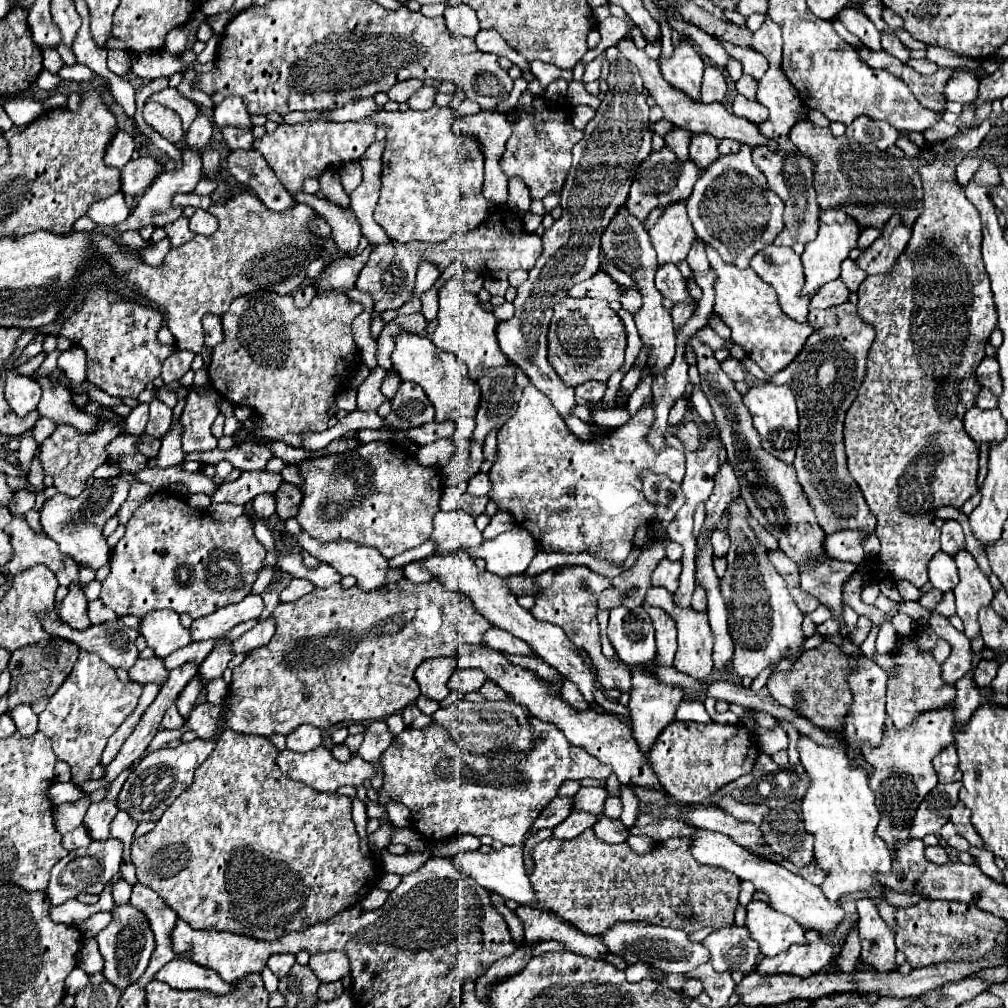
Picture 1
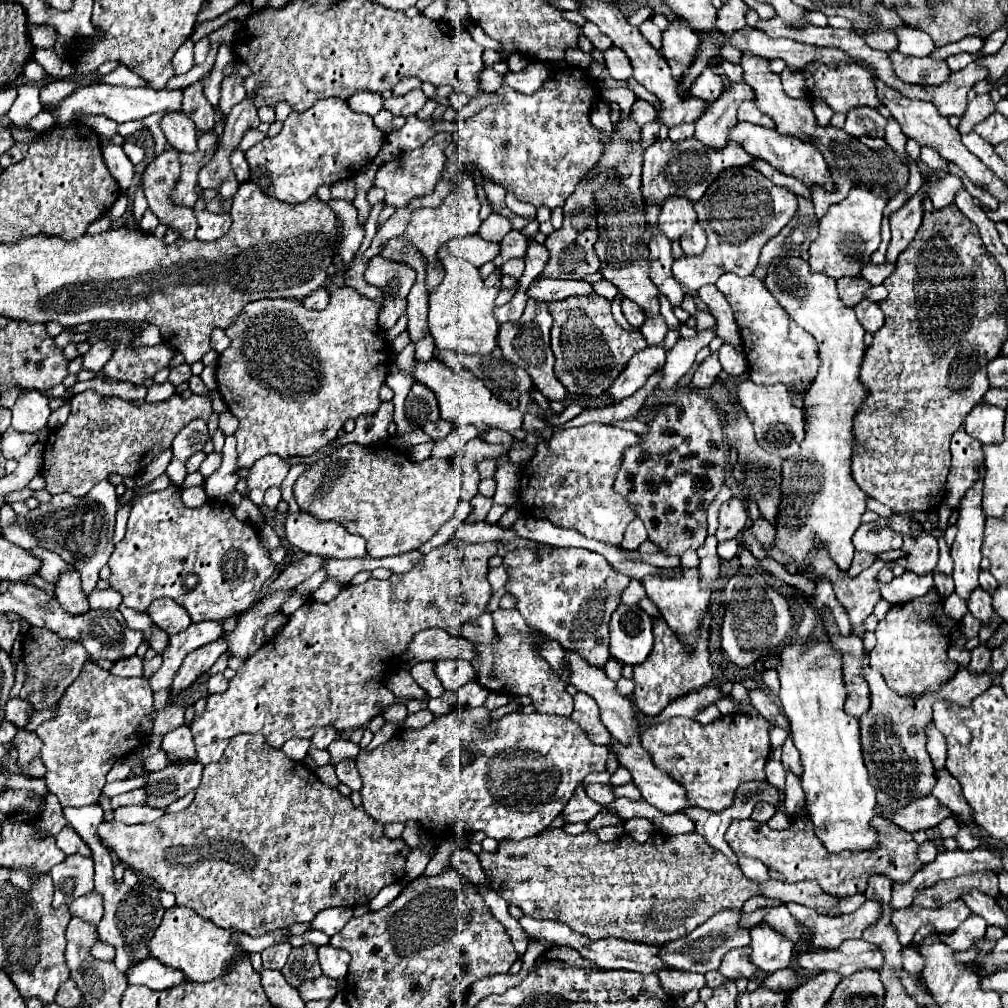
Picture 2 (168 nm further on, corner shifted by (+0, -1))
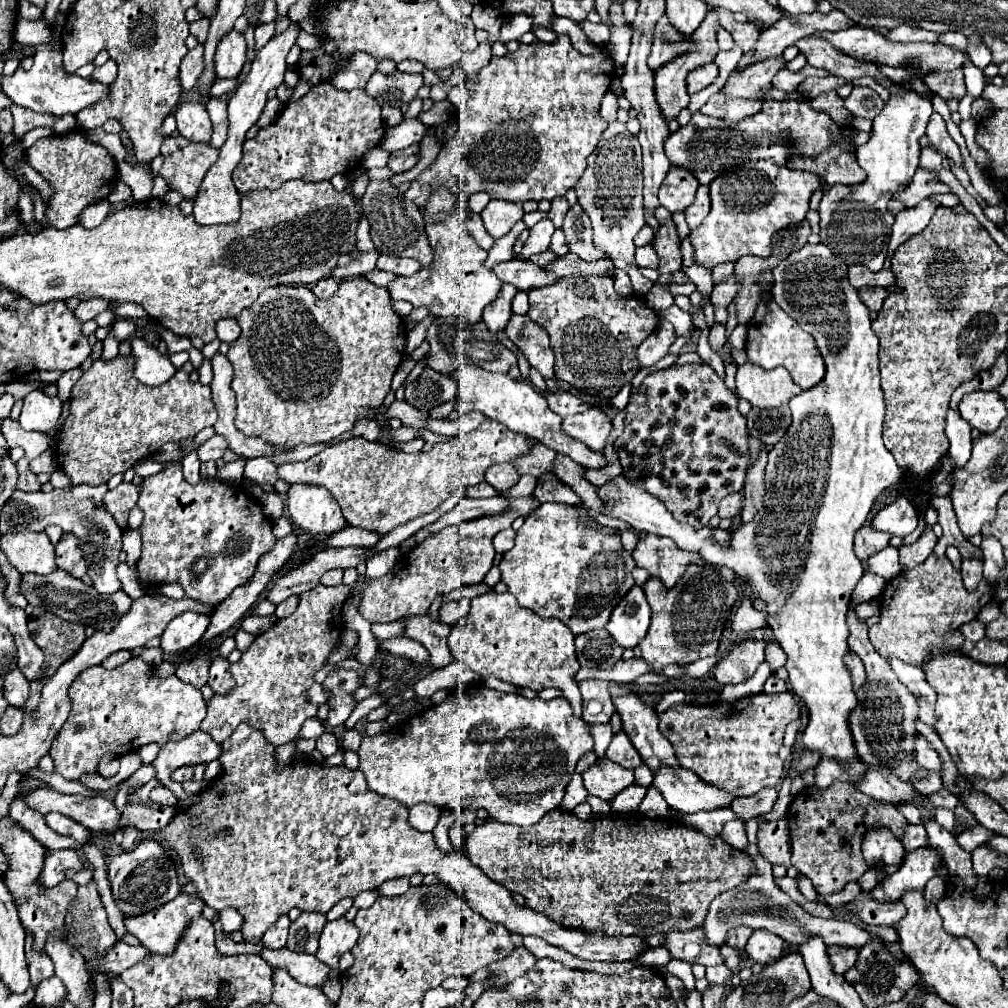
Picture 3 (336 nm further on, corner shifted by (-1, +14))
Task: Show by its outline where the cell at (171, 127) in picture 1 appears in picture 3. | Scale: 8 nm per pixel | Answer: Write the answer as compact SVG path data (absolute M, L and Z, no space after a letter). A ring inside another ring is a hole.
M181 103L175 109L177 129L183 137L195 143L209 143L209 133L213 133L205 105L201 103Z

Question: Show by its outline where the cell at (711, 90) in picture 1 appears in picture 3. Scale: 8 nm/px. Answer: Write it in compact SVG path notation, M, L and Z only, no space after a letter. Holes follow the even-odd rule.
M715 63L701 65L701 67L693 69L693 71L687 75L687 93L693 95L693 93L709 87L715 79L717 79L717 65L715 65Z

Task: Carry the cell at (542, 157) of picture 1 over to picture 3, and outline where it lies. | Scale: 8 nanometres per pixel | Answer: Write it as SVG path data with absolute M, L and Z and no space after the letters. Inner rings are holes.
M559 35L553 43L535 39L529 45L519 45L517 51L505 57L493 57L473 79L465 79L469 101L465 111L457 115L459 131L443 143L439 157L411 183L405 199L423 209L429 195L439 187L447 187L453 195L485 191L491 199L513 203L551 201L557 195L565 195L585 171L587 157L597 147L597 139L607 125L599 115L599 107L603 95L609 91L613 71L615 63L605 51L597 49L595 55L583 55L571 45L569 35Z

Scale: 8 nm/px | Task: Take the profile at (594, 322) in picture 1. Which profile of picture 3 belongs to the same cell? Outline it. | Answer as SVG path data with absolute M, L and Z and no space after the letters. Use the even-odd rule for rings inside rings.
M569 275L557 281L557 285L531 289L527 315L551 337L555 377L581 393L597 395L601 399L613 399L623 385L631 383L641 369L635 351L659 325L659 315L645 305L645 299L617 295L613 289L613 277L609 275ZM597 335L605 335L607 343L591 347L591 353L587 353L587 341L593 341ZM589 361L593 363L587 367ZM579 371L583 371L583 375L579 375Z

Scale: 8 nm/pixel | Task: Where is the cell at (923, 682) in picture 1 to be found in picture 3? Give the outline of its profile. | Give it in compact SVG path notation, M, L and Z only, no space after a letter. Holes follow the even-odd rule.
M929 555L913 569L903 569L895 579L887 583L881 601L881 621L869 627L869 639L883 657L899 657L913 665L923 665L931 655L931 649L963 645L959 627L977 617L977 613L993 599L993 587L981 579L977 591L967 591L961 581L959 569L943 555ZM991 591L991 597L989 597Z

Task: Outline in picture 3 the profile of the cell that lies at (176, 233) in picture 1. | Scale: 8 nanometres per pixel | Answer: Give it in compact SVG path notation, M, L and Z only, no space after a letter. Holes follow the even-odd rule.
M179 135L163 141L161 155L163 167L159 175L185 199L195 199L207 169L217 161L219 149L209 149L207 143L193 143Z

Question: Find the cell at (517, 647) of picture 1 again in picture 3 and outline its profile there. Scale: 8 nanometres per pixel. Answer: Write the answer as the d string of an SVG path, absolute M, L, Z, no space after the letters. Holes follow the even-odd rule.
M459 599L458 601L447 601L439 609L439 621L441 623L457 623L463 615L469 613L469 599Z

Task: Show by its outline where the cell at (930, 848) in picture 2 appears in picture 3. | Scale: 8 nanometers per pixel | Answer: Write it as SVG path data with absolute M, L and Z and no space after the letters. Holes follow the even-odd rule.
M907 825L905 829L905 835L901 837L901 843L905 847L905 851L913 851L913 849L919 849L919 847L925 847L927 843L927 831L923 825Z

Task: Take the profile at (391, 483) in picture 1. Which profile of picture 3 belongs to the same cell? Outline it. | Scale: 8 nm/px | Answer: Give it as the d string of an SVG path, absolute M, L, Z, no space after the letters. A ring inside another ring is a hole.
M487 419L465 435L435 443L427 453L397 453L387 445L353 437L337 445L329 445L303 463L279 465L277 473L291 485L325 485L339 503L349 525L387 535L397 525L433 511L455 489L467 489L481 483L491 465L513 461L527 455L531 449L533 443L527 435L513 433L507 425Z

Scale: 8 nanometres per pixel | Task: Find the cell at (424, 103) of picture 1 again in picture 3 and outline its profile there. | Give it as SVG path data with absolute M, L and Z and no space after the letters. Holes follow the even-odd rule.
M375 71L373 77L369 77L369 85L365 85L365 91L381 107L383 105L397 107L397 105L413 101L421 85L423 85L423 77L417 73L411 75L411 73L393 71L389 75L383 75L381 71Z

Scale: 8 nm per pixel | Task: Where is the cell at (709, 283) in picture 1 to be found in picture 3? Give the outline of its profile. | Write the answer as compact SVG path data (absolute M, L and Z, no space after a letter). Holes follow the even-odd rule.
M747 161L741 167L733 167L725 173L721 173L711 185L711 211L705 217L705 221L689 233L693 249L695 249L695 261L703 267L715 267L721 263L737 261L743 255L757 255L757 257L769 257L771 255L771 239L777 231L801 225L805 221L805 215L809 211L809 199L811 195L821 189L825 183L821 177L805 171L795 171L789 167L781 167L775 161Z

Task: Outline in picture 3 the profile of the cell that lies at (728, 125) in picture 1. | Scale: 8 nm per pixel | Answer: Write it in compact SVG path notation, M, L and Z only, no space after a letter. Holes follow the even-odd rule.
M835 145L817 157L793 157L787 165L815 173L823 177L827 185L857 185L865 181L865 171L857 165L855 153L847 153Z

